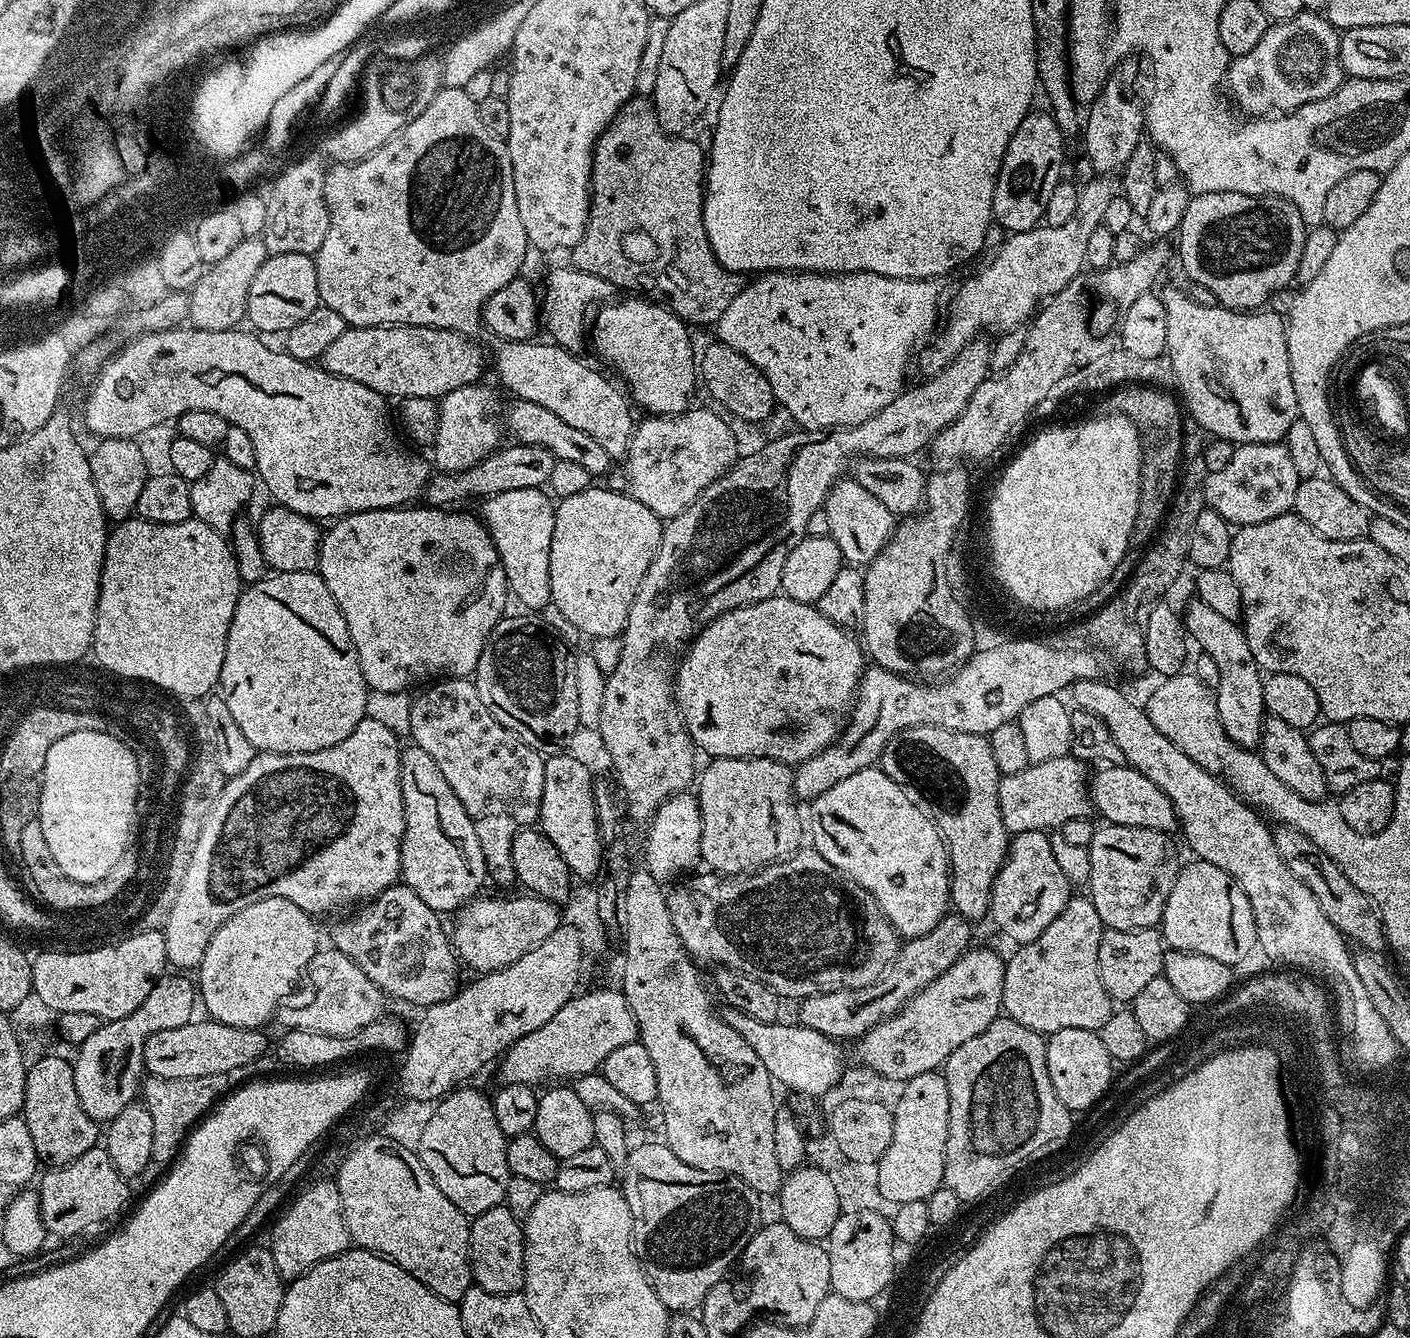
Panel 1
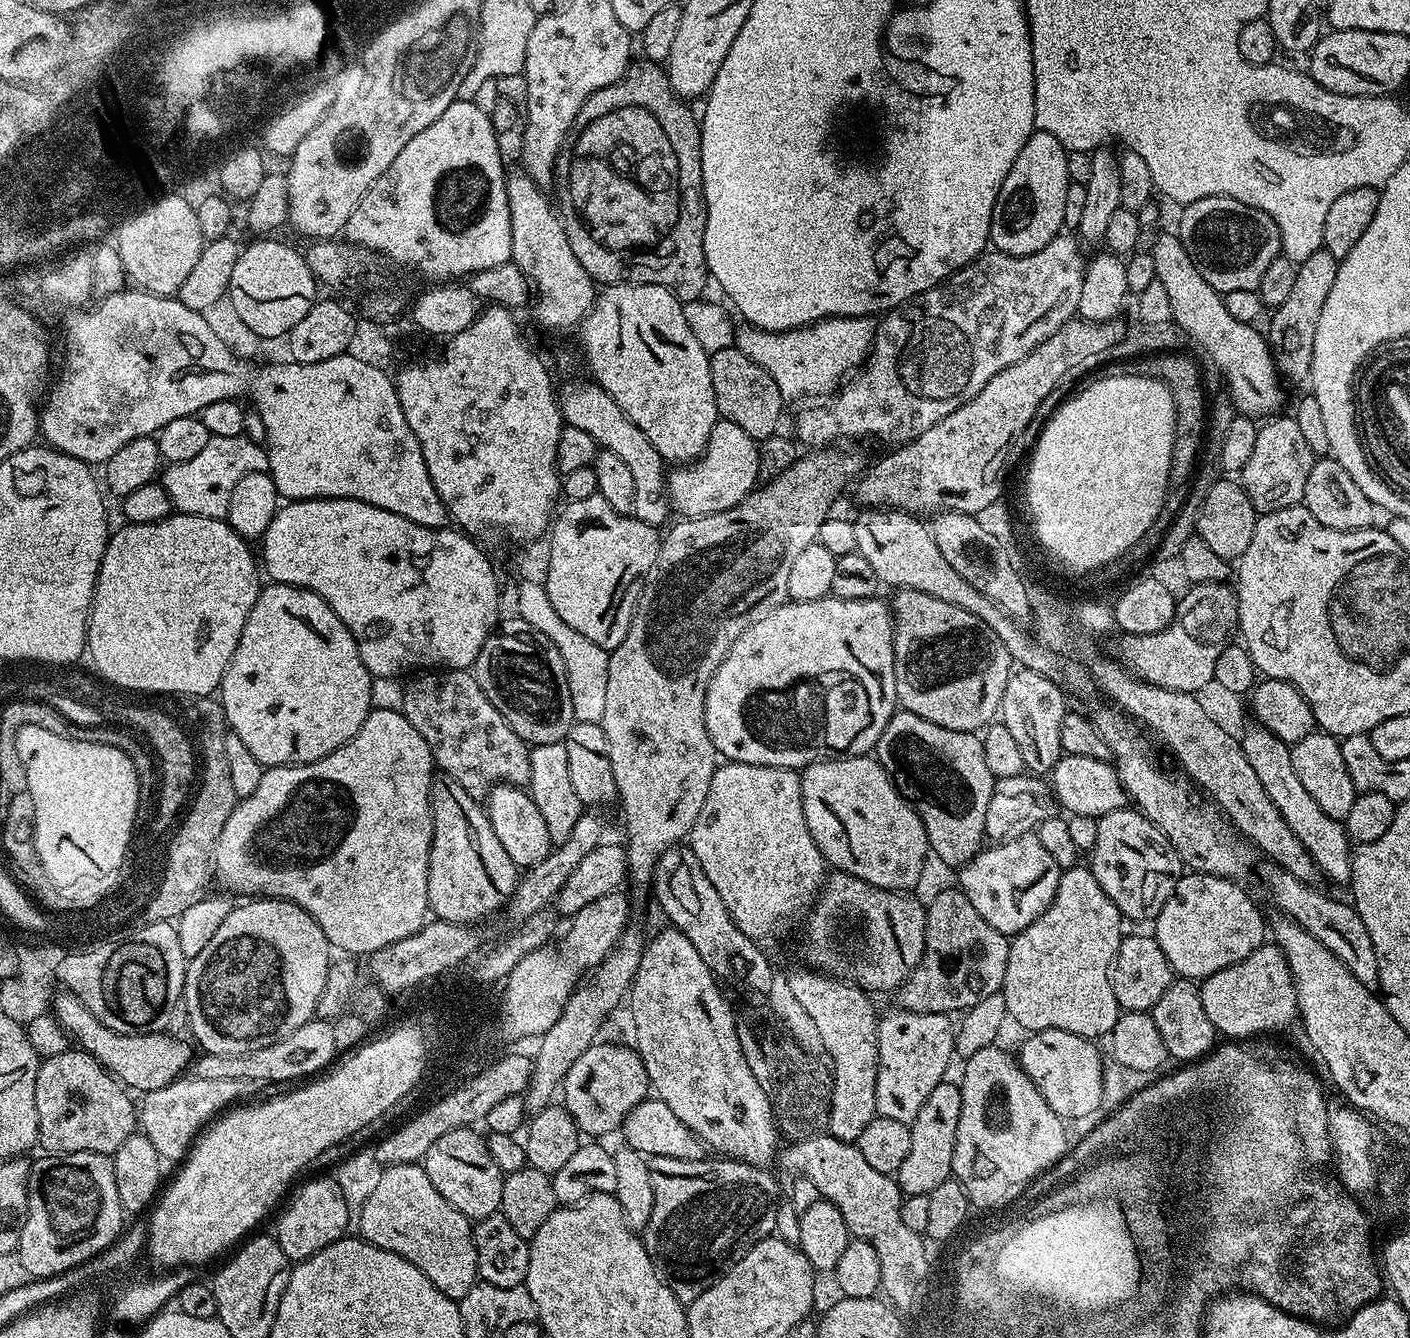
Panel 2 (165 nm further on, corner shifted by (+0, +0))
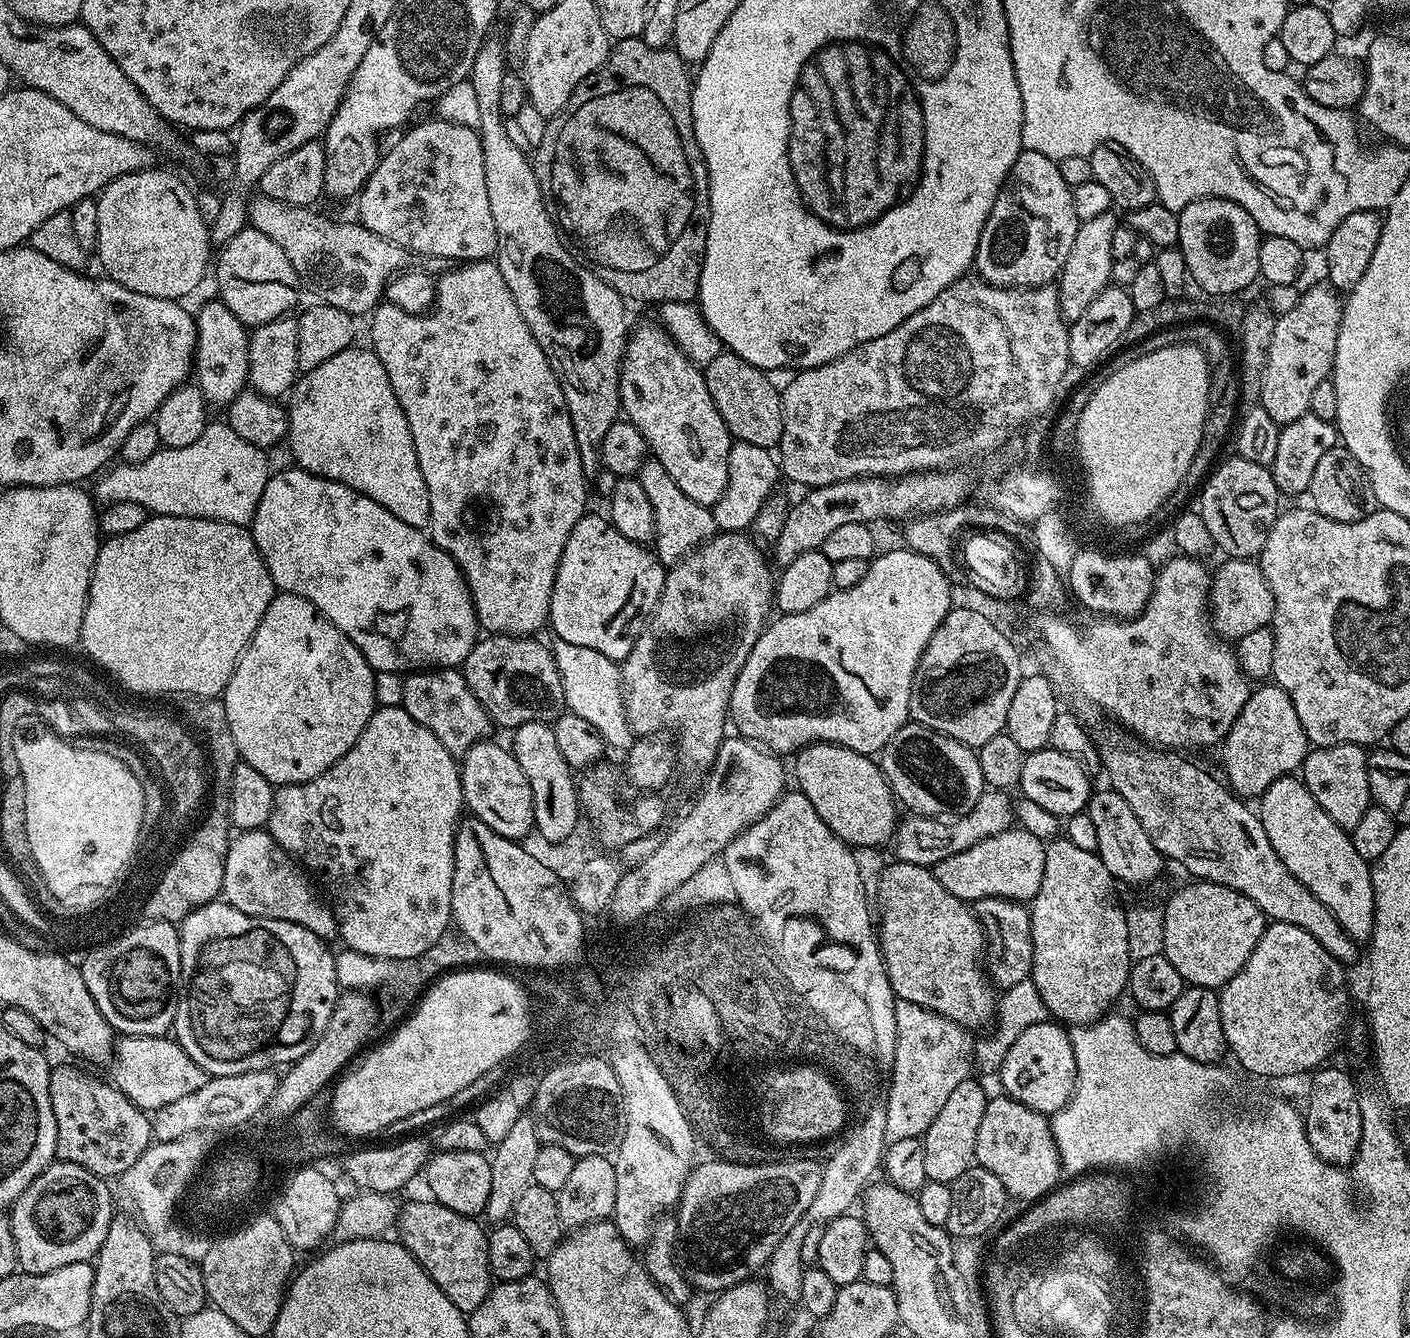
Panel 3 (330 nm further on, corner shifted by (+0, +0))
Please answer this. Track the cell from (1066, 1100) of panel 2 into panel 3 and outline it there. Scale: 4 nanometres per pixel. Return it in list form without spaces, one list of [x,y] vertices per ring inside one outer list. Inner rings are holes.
[[[1045,1022],[1026,1026],[1022,1030],[1022,1034],[1018,1034],[1018,1038],[1014,1038],[1007,1045],[1004,1058],[998,1064],[998,1077],[1000,1076],[1000,1084],[1004,1087],[1001,1089],[1012,1099],[1022,1102],[1022,1106],[1045,1114],[1062,1111],[1076,1092],[1076,1063],[1074,1062],[1072,1037],[1067,1027],[1061,1026],[1059,1023],[1056,1023],[1057,1025],[1052,1023]]]

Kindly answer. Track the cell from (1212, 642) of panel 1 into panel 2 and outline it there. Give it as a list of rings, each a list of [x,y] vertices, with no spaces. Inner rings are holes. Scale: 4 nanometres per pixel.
[[[1259,726],[1251,727],[1243,729],[1243,735],[1239,738],[1240,746],[1245,752],[1246,761],[1250,762],[1251,767],[1257,772],[1263,789],[1270,796],[1270,802],[1278,808],[1278,814],[1282,814],[1286,826],[1290,826],[1298,842],[1306,846],[1320,870],[1321,877],[1329,876],[1334,883],[1347,885],[1352,878],[1352,857],[1348,833],[1344,831],[1343,823],[1323,812],[1318,802],[1314,802],[1314,798],[1310,798],[1310,793],[1302,787],[1302,782],[1298,782],[1298,774],[1294,774],[1290,745],[1270,730]]]

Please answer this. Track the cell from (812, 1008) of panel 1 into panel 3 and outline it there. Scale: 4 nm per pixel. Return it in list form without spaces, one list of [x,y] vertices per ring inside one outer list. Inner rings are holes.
[[[983,896],[975,901],[974,911],[980,917],[987,939],[990,941],[992,962],[986,966],[987,975],[997,989],[1018,986],[1018,982],[1029,979],[1034,966],[1034,938],[1032,937],[1032,914],[1021,901],[1003,900],[1001,896]]]

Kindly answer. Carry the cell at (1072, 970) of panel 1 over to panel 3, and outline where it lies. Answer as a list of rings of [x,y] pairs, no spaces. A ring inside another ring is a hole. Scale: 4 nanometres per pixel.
[[[1066,838],[1047,841],[1044,849],[1044,877],[1042,878],[1042,886],[1038,886],[1038,894],[1030,902],[1032,937],[1034,938],[1034,966],[1032,967],[1030,979],[1036,986],[1036,993],[1043,998],[1049,1013],[1056,1015],[1057,1012],[1061,1016],[1059,1019],[1068,1026],[1093,1024],[1095,1020],[1100,1020],[1102,1017],[1109,1015],[1113,1011],[1112,1003],[1120,995],[1125,995],[1128,987],[1128,974],[1132,970],[1134,961],[1130,954],[1129,943],[1127,942],[1127,911],[1123,907],[1120,909],[1116,905],[1116,892],[1112,887],[1114,887],[1114,881],[1110,870],[1106,870],[1102,858],[1096,852],[1081,850],[1080,847],[1074,846],[1074,842],[1070,842]]]

